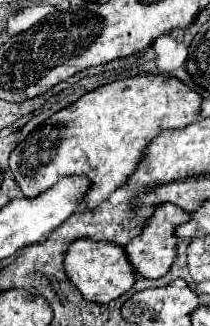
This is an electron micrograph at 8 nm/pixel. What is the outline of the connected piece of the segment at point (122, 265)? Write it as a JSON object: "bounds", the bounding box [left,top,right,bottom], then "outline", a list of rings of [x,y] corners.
{"bounds":[64,237,136,303],"outline":[[[80,237],[70,243],[70,249],[64,255],[64,271],[76,289],[84,295],[84,299],[94,303],[110,303],[112,299],[126,293],[136,281],[134,269],[120,245],[108,241],[92,241],[88,237]]]}

